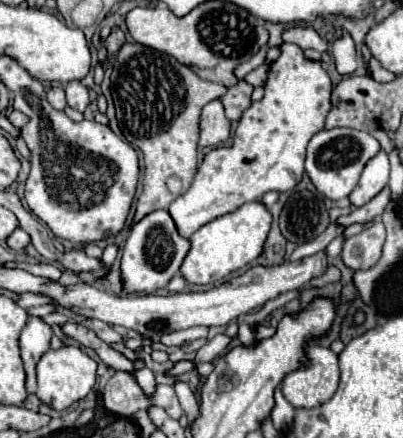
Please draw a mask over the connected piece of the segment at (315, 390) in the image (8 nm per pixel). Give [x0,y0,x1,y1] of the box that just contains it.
[282,345,338,407]

